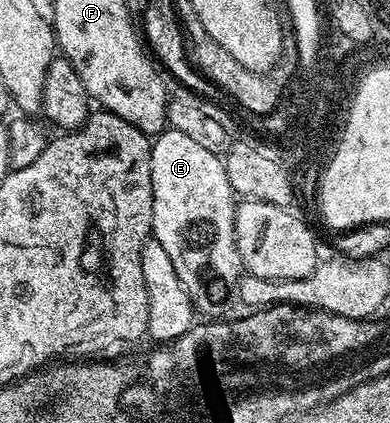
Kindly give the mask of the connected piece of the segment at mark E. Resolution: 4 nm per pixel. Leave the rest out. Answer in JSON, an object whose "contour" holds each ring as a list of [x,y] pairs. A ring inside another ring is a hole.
{"contour":[[[167,127],[153,137],[151,148],[151,214],[148,225],[152,238],[164,246],[172,270],[184,286],[190,303],[199,313],[214,312],[218,308],[221,296],[231,295],[244,269],[242,259],[236,246],[236,230],[234,229],[234,210],[236,197],[228,182],[226,165],[223,157],[212,150],[204,150],[188,134],[180,134],[180,130]]]}

